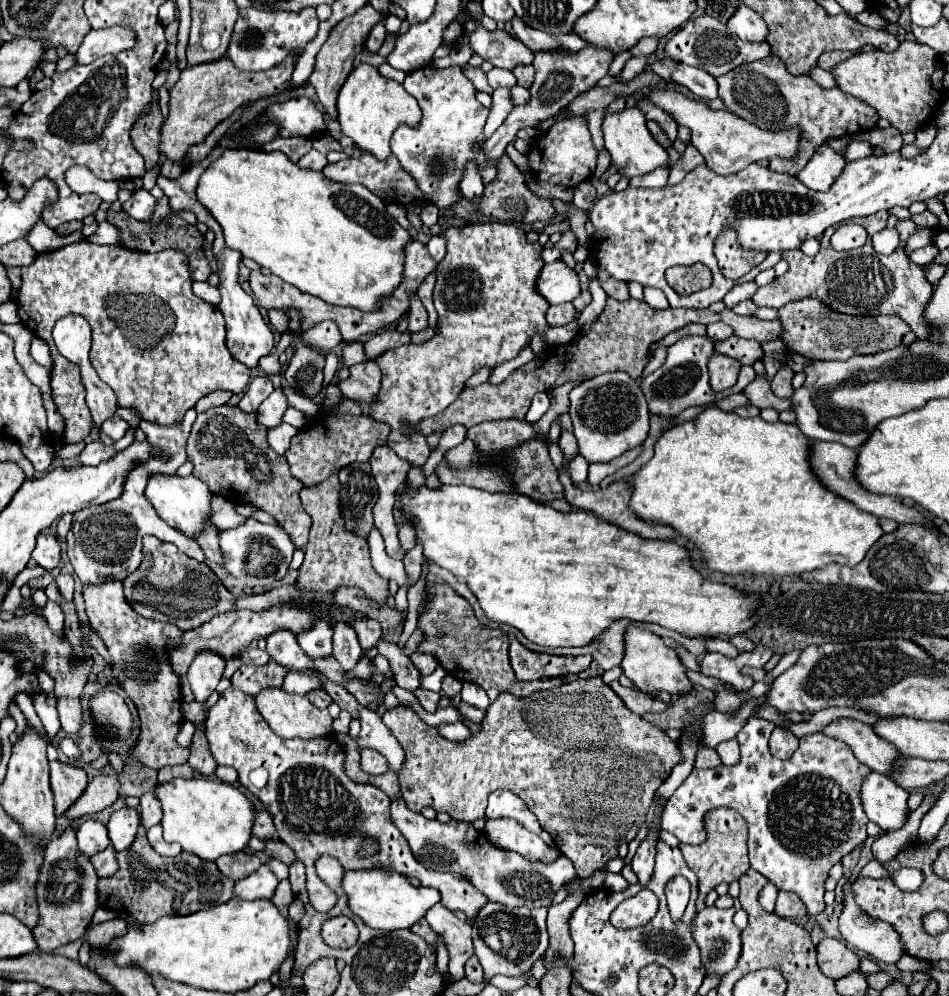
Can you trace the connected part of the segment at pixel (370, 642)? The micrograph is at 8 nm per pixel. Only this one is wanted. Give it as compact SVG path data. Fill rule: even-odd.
M363 618L363 620L355 622L353 628L355 628L357 636L359 636L359 644L361 644L363 652L365 652L365 650L371 650L371 648L379 642L379 638L381 638L381 634L383 634L381 626L379 626L375 620L371 620L371 618Z

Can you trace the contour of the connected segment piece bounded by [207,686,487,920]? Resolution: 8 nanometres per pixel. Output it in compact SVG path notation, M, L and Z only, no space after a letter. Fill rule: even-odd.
M231 686L219 696L217 704L207 714L207 740L215 762L237 770L239 782L251 794L255 794L273 816L281 842L291 846L297 858L305 864L309 902L317 912L329 912L335 906L335 898L331 900L333 904L329 904L329 894L313 896L315 860L321 854L335 856L345 870L385 868L403 876L415 876L423 886L435 886L441 892L443 906L451 912L463 912L467 920L473 920L487 904L487 896L473 888L473 884L463 876L427 870L411 856L407 840L395 828L395 824L391 824L391 816L387 812L391 804L389 796L377 786L355 784L345 776L345 752L333 736L325 736L321 740L279 738L257 712L255 698ZM255 768L265 768L269 774L269 780L263 788L253 786L249 780L249 774ZM363 836L373 836L381 848L375 856L365 860L357 856Z

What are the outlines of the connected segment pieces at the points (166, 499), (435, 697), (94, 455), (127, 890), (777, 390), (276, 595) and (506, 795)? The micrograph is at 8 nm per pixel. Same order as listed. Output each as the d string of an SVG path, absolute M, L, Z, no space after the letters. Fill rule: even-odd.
M151 476L145 494L151 500L153 508L157 510L157 514L171 528L177 528L179 532L183 532L191 540L197 540L197 536L205 530L205 526L211 524L213 492L209 490L209 486L205 482L201 482L195 476L189 476L189 478L181 478L181 476Z
M417 688L413 694L417 697L422 707L430 712L436 712L438 708L438 701L440 699L439 693L423 690L422 688Z
M129 428L129 432L121 440L113 442L113 444L103 444L103 442L87 444L85 450L79 456L79 462L85 464L85 466L97 466L97 464L109 460L111 456L115 456L121 450L125 450L135 440L135 432L137 432L137 428Z
M139 826L135 842L127 850L117 852L117 860L119 872L111 878L99 880L99 904L117 914L129 914L137 922L153 922L159 916L173 914L185 916L233 898L235 882L223 876L215 862L201 860L187 852L181 852L175 858L163 858L151 848L143 826Z
M783 366L777 376L771 380L771 390L773 394L777 394L777 398L791 398L793 394L793 388L791 388L791 378L793 378L793 370Z
M147 536L143 542L143 564L139 570L135 570L127 580L123 580L125 588L125 598L129 604L135 608L137 614L149 620L159 620L159 622L171 622L183 630L197 628L205 622L209 622L213 616L229 612L229 610L263 610L269 608L271 604L281 604L281 602L299 602L309 600L305 592L299 592L295 586L279 586L267 592L253 594L249 598L237 598L233 596L221 580L209 570L205 562L197 562L189 556L185 556L179 548L173 544L161 542L153 536ZM141 596L145 596L145 602L141 602ZM153 602L153 604L147 604ZM157 604L157 606L155 606Z
M497 790L489 796L489 806L487 806L487 818L501 818L501 816L509 816L515 818L521 826L525 826L529 832L541 836L547 844L553 844L551 836L539 826L537 818L525 808L523 800L519 800L515 794L511 794L509 790Z

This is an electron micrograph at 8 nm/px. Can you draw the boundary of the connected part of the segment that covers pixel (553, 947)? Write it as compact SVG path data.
M575 890L571 892L561 904L555 904L555 906L549 906L549 914L547 914L547 932L549 932L549 948L545 952L545 964L551 962L551 956L555 956L555 952L559 952L565 960L567 960L567 966L571 964L571 936L569 936L569 916L571 912L577 908L577 904L583 900L583 892L581 890Z

